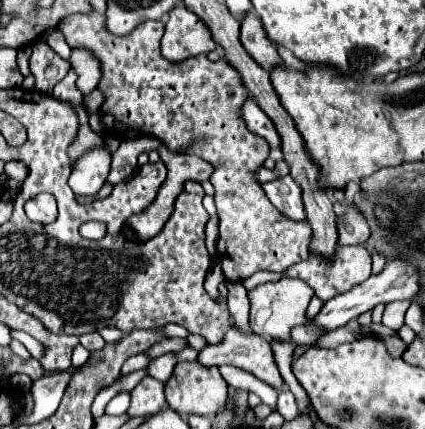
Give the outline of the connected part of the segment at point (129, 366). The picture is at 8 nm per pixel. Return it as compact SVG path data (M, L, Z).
M140 352L140 354L136 354L136 356L130 356L130 358L124 362L124 366L122 366L122 374L128 374L128 372L134 372L134 370L138 370L138 368L148 366L148 360L150 360L148 352Z

